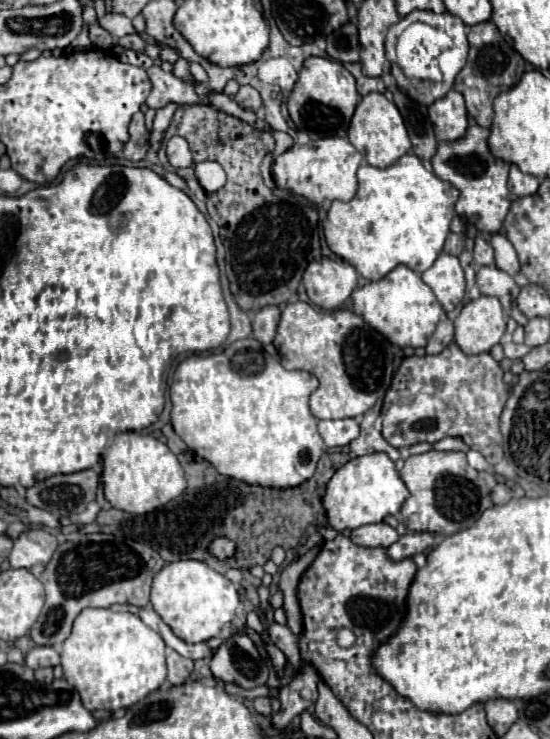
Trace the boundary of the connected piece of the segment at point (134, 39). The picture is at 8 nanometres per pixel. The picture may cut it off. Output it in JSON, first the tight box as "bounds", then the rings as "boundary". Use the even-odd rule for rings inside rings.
{"bounds":[120,35,144,51],"boundary":[[[124,35],[122,39],[120,39],[120,45],[122,47],[126,47],[126,49],[136,49],[136,51],[142,51],[144,49],[144,41],[142,41],[142,37],[140,35]]]}

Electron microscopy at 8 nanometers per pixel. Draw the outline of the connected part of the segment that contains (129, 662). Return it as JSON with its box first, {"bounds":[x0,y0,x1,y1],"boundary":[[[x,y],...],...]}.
{"bounds":[60,609,166,709],"boundary":[[[84,609],[76,621],[70,637],[62,645],[60,665],[64,667],[64,679],[80,693],[82,705],[86,709],[126,709],[148,693],[156,691],[166,681],[166,661],[164,661],[166,645],[158,633],[154,633],[142,619],[134,613],[114,613],[110,609]]]}

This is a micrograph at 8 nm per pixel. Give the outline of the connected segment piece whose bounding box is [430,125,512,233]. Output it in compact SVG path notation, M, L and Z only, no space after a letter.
M472 125L472 127L468 127L468 131L462 139L440 141L438 151L430 163L432 163L434 173L440 179L450 181L460 191L460 199L456 201L456 213L460 217L466 217L468 223L474 225L478 231L498 233L510 211L510 205L512 205L510 191L506 187L510 163L496 159L488 151L488 135L490 135L488 129L484 129L480 125Z

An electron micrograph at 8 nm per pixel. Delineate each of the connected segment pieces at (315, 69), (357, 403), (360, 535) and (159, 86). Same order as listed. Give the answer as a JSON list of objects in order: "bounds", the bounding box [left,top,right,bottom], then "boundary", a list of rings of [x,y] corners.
[{"bounds":[288,57,360,139],"boundary":[[[308,57],[304,61],[296,87],[290,93],[288,113],[296,129],[306,131],[310,139],[346,137],[358,99],[360,95],[356,91],[356,81],[342,63],[332,59],[322,59],[322,57]]]},{"bounds":[274,301,392,421],"boundary":[[[302,301],[286,305],[278,323],[274,347],[280,355],[280,363],[286,369],[304,369],[320,381],[318,389],[310,397],[310,411],[318,421],[344,419],[366,413],[392,383],[392,343],[386,339],[384,349],[384,335],[372,329],[362,315],[356,315],[350,309],[322,311]]]},{"bounds":[350,523,398,547],"boundary":[[[374,523],[374,525],[362,525],[352,531],[350,539],[360,547],[390,547],[398,541],[398,533],[394,527],[386,523]]]},{"bounds":[146,67,212,109],"boundary":[[[150,67],[148,75],[152,79],[152,93],[146,99],[150,109],[160,109],[162,105],[210,105],[212,87],[200,81],[184,81],[174,73],[166,73],[160,67]]]}]

